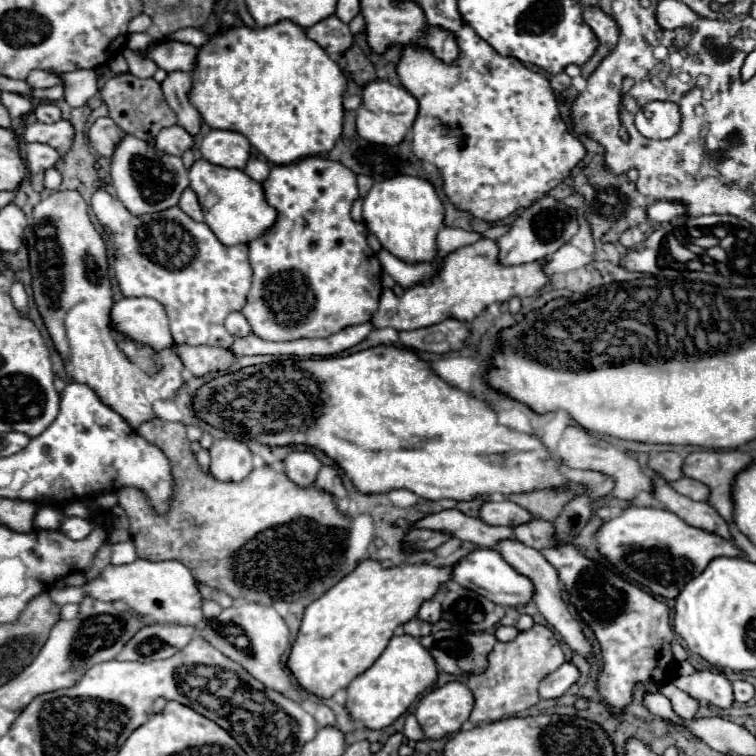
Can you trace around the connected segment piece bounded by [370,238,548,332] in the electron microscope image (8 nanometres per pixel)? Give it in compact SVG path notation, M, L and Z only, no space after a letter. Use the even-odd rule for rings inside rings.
M478 240L476 244L462 246L440 260L438 272L430 284L414 284L404 290L402 296L396 296L390 288L384 288L380 296L380 308L372 316L376 330L394 328L394 330L418 330L424 326L438 324L446 318L456 318L462 322L474 320L486 306L492 302L506 302L512 296L524 298L532 296L536 290L548 284L548 276L542 272L542 264L522 264L522 266L502 266L498 264L498 246L494 240Z

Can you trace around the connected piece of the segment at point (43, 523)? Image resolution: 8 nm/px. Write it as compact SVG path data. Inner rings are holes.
M40 506L34 516L34 528L38 530L58 530L64 514L52 506Z

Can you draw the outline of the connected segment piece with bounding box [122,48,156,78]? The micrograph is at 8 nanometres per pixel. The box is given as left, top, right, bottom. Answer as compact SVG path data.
M128 48L122 52L126 62L128 62L129 72L132 72L134 76L138 78L152 78L154 72L156 72L156 64L150 60L150 58L140 58L138 54Z

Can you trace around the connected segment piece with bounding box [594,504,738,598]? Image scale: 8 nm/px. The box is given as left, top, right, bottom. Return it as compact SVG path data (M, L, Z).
M636 504L624 508L620 516L606 520L596 530L594 540L600 556L606 558L618 572L664 598L676 598L686 586L684 578L690 582L708 566L712 558L738 556L738 548L730 540L688 526L674 512Z

